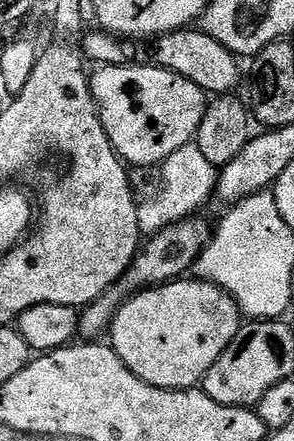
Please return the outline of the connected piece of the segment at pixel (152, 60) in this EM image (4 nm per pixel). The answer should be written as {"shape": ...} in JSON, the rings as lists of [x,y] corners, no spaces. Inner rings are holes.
{"shape":[[[102,28],[96,34],[88,36],[81,42],[81,50],[88,59],[99,66],[152,66],[177,72],[208,96],[218,96],[238,91],[240,59],[225,44],[217,44],[202,28],[184,28],[168,34],[160,34],[150,40],[140,40],[135,36],[120,36]],[[91,57],[91,58],[90,58]]]}

